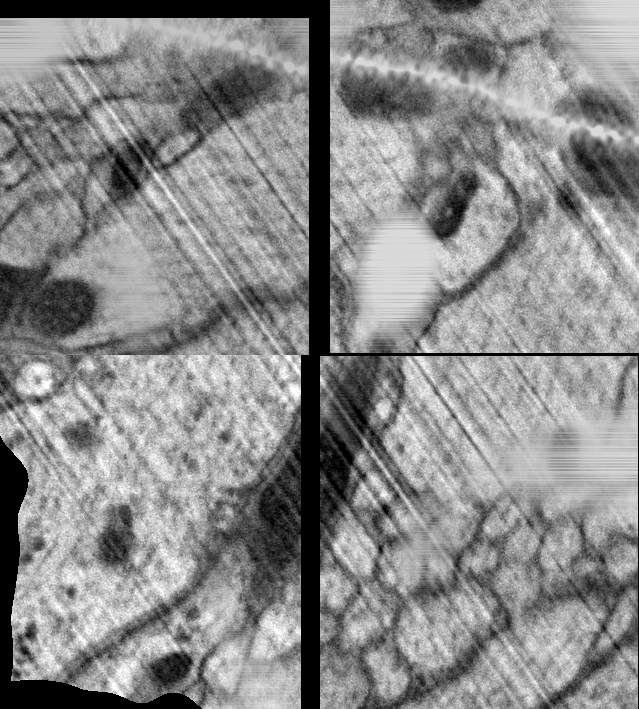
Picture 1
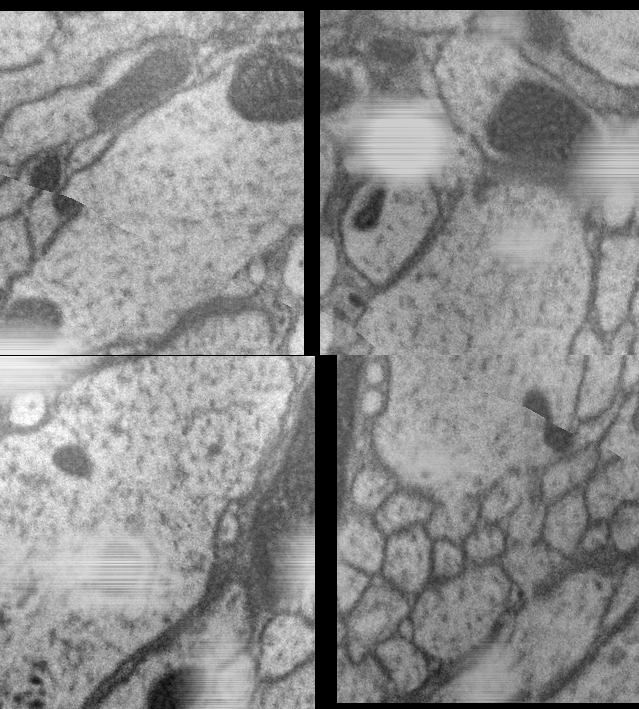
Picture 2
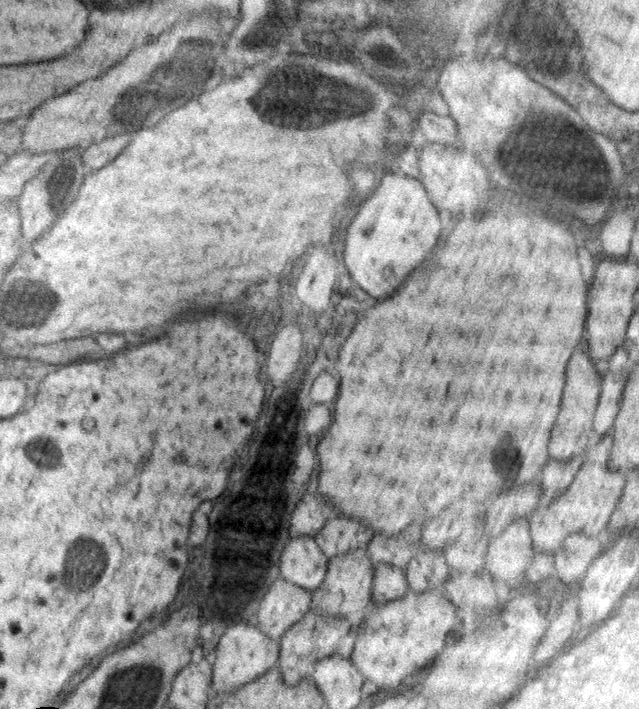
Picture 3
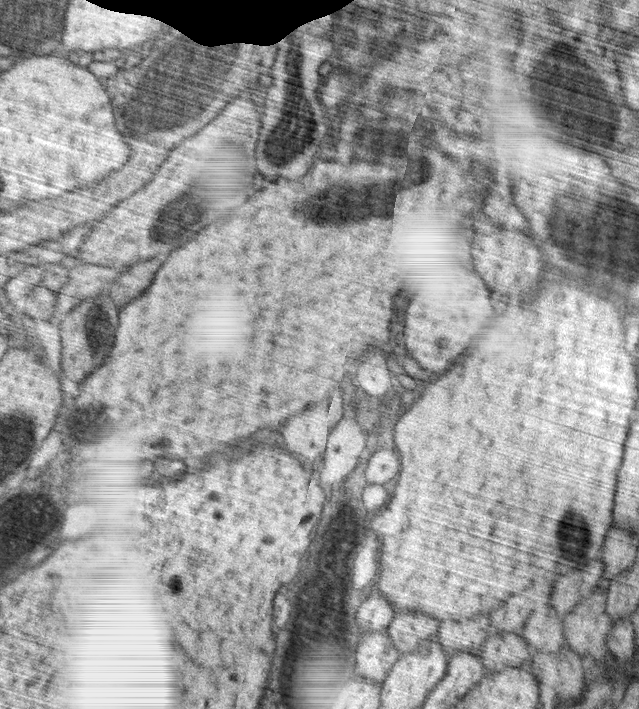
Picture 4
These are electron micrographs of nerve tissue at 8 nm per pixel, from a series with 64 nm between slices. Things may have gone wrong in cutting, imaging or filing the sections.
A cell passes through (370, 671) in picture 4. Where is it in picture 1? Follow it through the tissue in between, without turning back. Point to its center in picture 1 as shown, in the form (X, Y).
(356, 544)

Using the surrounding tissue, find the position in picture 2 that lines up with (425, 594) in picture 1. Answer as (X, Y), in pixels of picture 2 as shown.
(434, 577)

